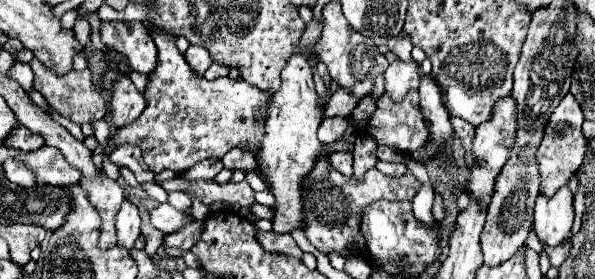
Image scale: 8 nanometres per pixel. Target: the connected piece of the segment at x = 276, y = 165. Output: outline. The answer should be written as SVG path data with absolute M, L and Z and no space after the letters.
M312 20L306 24L306 30L302 32L300 42L296 44L296 52L288 58L284 70L282 70L282 86L280 92L274 94L272 104L268 108L268 120L266 120L266 136L262 140L258 162L260 170L268 178L268 186L276 196L274 204L274 232L292 232L294 228L302 226L302 202L300 202L300 182L304 174L308 174L318 158L318 154L334 152L353 152L354 145L346 141L335 142L335 145L320 144L316 138L316 130L320 126L322 110L316 106L316 90L314 90L314 68L318 64L318 56L314 54L316 42L322 36L324 22Z

